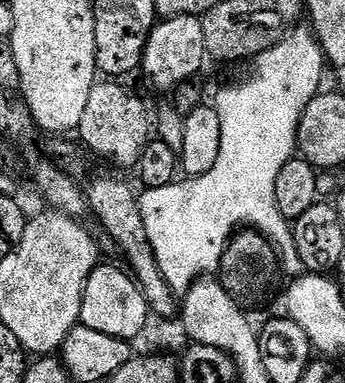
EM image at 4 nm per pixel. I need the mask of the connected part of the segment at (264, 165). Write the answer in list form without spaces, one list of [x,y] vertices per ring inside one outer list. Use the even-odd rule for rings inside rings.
[[[293,30],[279,41],[273,42],[269,51],[258,56],[255,64],[257,67],[253,69],[249,79],[222,88],[220,96],[214,100],[223,127],[222,149],[218,153],[218,161],[214,161],[214,169],[210,169],[210,173],[205,175],[185,178],[185,183],[177,181],[165,187],[147,188],[139,196],[142,221],[146,221],[146,231],[160,272],[177,293],[187,292],[197,279],[211,276],[219,268],[230,240],[245,225],[268,236],[275,244],[282,256],[282,267],[284,263],[289,276],[296,277],[301,274],[302,264],[300,254],[296,251],[296,236],[289,220],[280,214],[276,186],[278,173],[282,173],[282,165],[286,165],[286,161],[290,161],[297,154],[300,119],[303,118],[310,101],[321,90],[320,82],[324,79],[326,60],[315,34],[311,30],[300,30]]]

